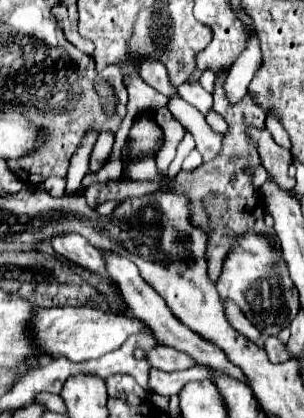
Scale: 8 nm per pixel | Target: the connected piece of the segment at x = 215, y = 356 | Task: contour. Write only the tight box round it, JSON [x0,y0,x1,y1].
[99,249,249,385]

